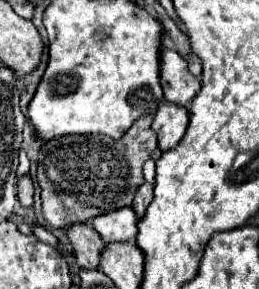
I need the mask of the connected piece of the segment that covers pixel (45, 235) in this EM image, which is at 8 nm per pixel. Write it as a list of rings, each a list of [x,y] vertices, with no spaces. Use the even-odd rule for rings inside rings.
[[[35,224],[33,226],[33,234],[40,241],[42,241],[56,249],[59,249],[57,238],[50,231],[46,230],[44,227]]]

